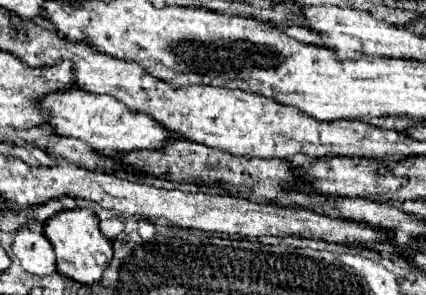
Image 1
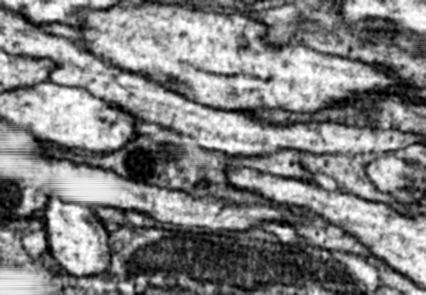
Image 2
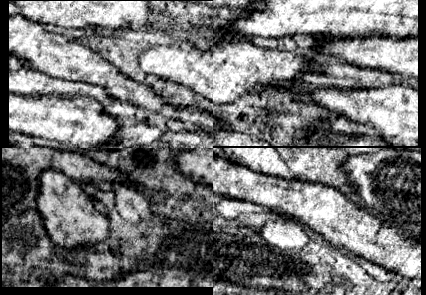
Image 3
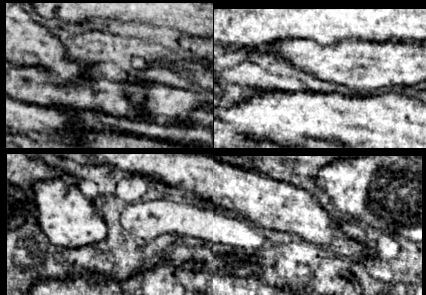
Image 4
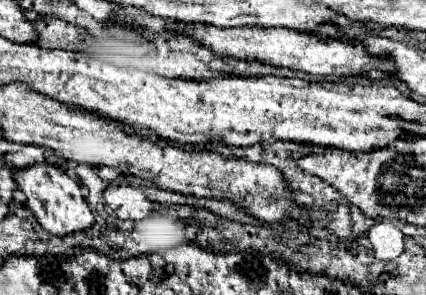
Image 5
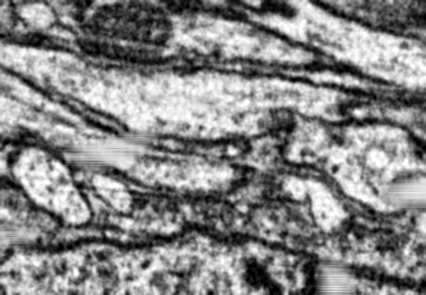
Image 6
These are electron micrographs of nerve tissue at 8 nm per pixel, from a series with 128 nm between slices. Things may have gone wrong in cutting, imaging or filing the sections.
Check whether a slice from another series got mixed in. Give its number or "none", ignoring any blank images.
none

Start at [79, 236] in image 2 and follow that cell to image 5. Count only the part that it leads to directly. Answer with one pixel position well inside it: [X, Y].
[59, 204]

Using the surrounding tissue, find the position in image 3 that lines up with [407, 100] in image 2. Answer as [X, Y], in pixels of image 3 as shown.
[399, 98]

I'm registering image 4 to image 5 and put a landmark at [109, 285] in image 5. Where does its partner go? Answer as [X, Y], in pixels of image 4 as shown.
[116, 291]

